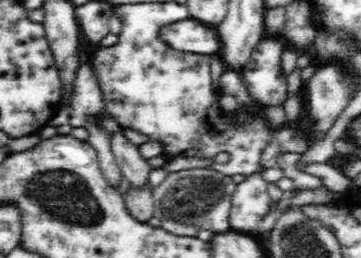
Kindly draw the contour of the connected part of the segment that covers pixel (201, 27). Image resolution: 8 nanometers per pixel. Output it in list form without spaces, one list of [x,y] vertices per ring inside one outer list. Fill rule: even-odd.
[[[184,18],[162,30],[161,37],[171,41],[175,49],[183,49],[193,54],[212,56],[219,54],[221,40],[217,26],[205,24],[198,18]]]

